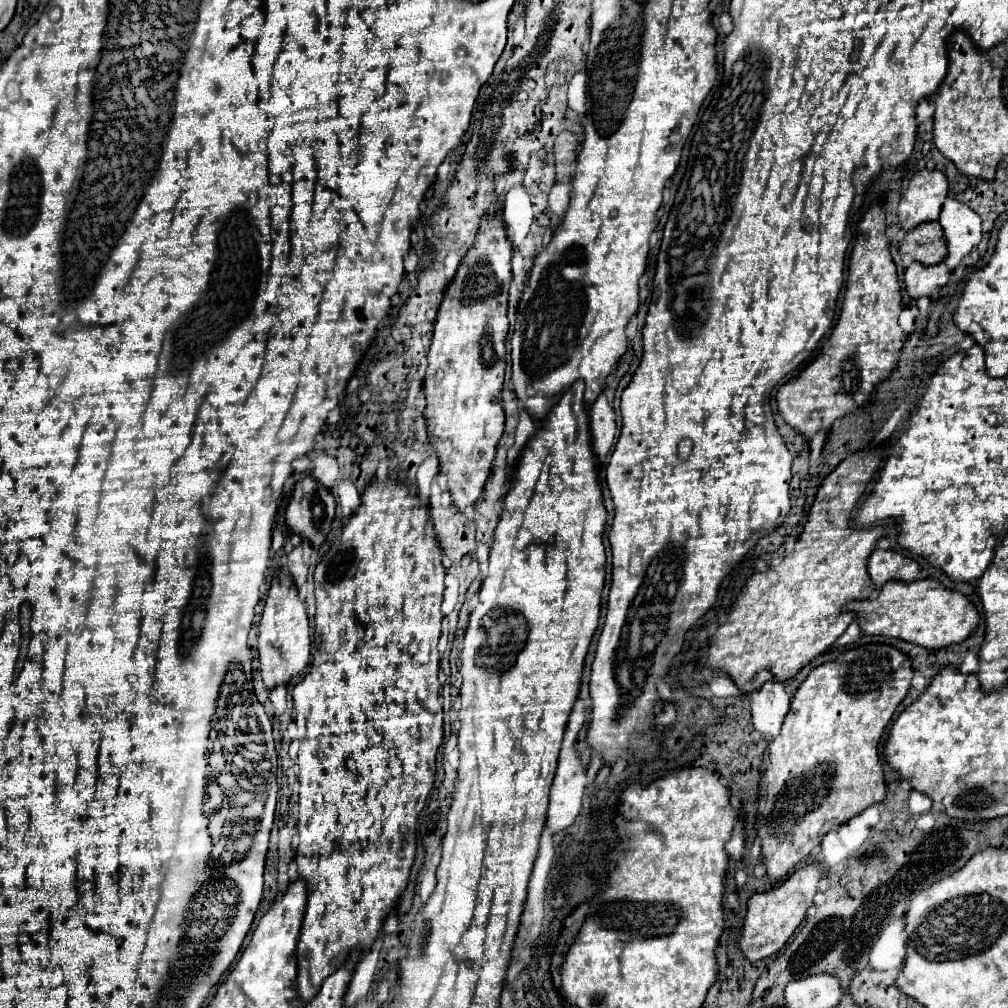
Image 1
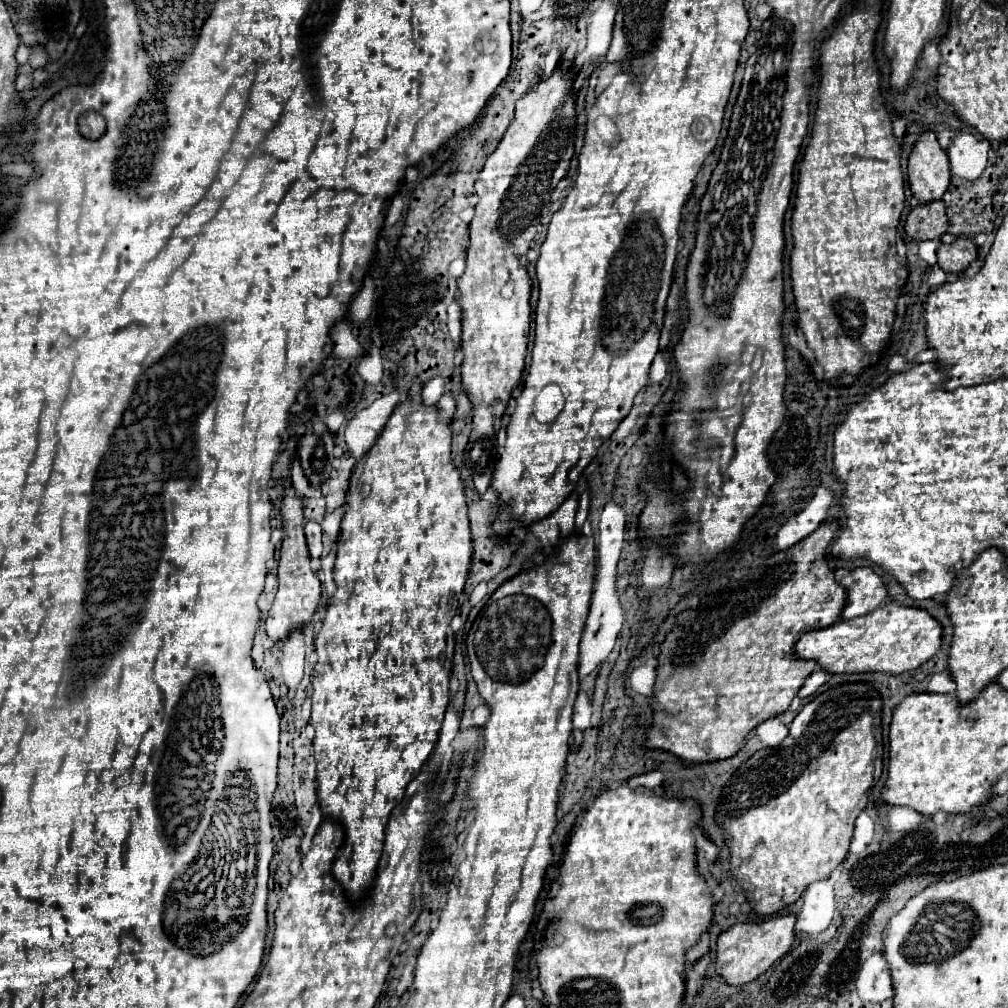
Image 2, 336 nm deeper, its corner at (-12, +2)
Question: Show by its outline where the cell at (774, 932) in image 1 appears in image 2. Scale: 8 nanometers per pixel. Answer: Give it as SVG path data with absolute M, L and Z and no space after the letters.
M777 915L761 923L737 923L717 939L717 963L715 971L729 985L743 985L763 975L779 957L783 957L793 943L795 915Z

